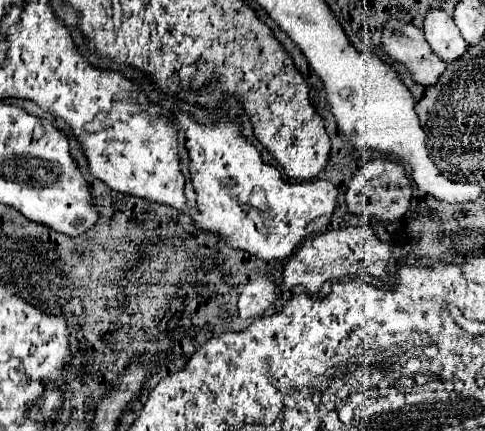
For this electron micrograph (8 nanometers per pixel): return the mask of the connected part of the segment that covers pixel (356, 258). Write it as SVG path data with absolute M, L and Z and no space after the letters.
M368 225L349 226L333 229L315 239L305 241L283 265L283 289L293 289L297 285L305 287L307 293L317 293L325 281L353 275L373 275L379 279L389 279L387 261L391 259L391 247L381 243Z

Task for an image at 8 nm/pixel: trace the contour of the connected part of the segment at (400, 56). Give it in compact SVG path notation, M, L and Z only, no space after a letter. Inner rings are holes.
M401 23L401 27L397 27L383 47L395 61L409 69L415 83L435 85L441 73L447 69L447 63L441 61L425 41L423 31L413 25Z

